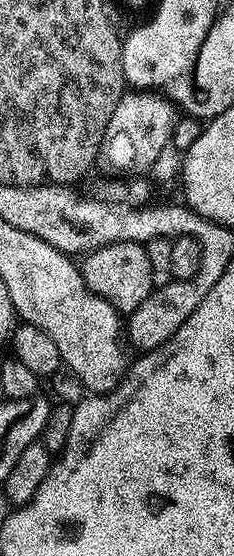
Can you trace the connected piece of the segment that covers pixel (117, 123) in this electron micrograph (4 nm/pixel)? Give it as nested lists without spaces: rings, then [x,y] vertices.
[[[152,89],[129,90],[118,101],[110,125],[106,125],[103,162],[108,162],[116,171],[129,171],[132,177],[143,176],[144,171],[151,172],[171,144],[177,120],[178,111],[172,99]]]

